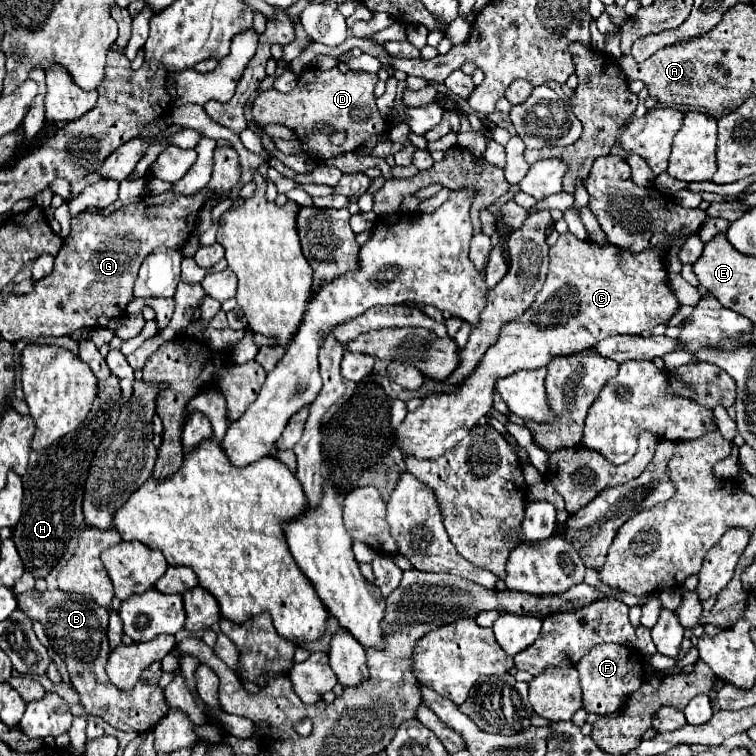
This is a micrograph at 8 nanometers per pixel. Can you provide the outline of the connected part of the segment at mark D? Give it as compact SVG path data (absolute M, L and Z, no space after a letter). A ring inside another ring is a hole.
M309 67L299 75L297 87L291 93L281 93L273 87L259 93L259 97L253 101L253 117L261 127L265 127L267 123L283 123L291 127L299 139L307 141L313 159L327 161L347 151L357 151L371 137L379 137L385 133L387 121L381 117L375 103L377 101L373 93L375 83L377 83L375 73L363 71L341 73L337 67L329 71ZM337 131L345 131L347 139L343 145L335 147L331 143L331 135Z

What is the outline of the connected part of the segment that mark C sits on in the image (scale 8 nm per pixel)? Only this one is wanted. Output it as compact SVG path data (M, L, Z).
M569 231L563 233L549 249L549 273L531 307L501 327L497 341L459 387L451 393L431 393L417 411L407 413L397 429L403 453L437 459L453 449L491 411L497 379L521 369L547 367L553 357L583 351L611 335L649 333L659 323L667 323L677 309L679 303L667 285L659 251L625 251L625 259L617 261L615 247L599 247L593 241L579 241Z

